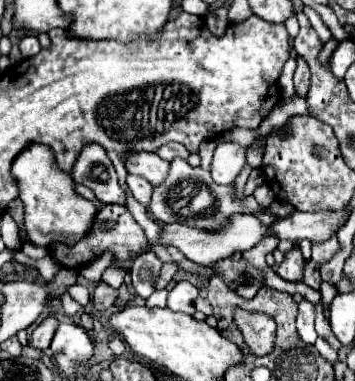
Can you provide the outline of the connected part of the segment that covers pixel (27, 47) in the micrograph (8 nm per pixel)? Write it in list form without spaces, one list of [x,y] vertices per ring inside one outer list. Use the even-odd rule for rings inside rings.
[[[24,35],[22,41],[20,41],[20,51],[24,57],[34,57],[40,53],[40,43],[38,43],[38,37],[36,35]]]

